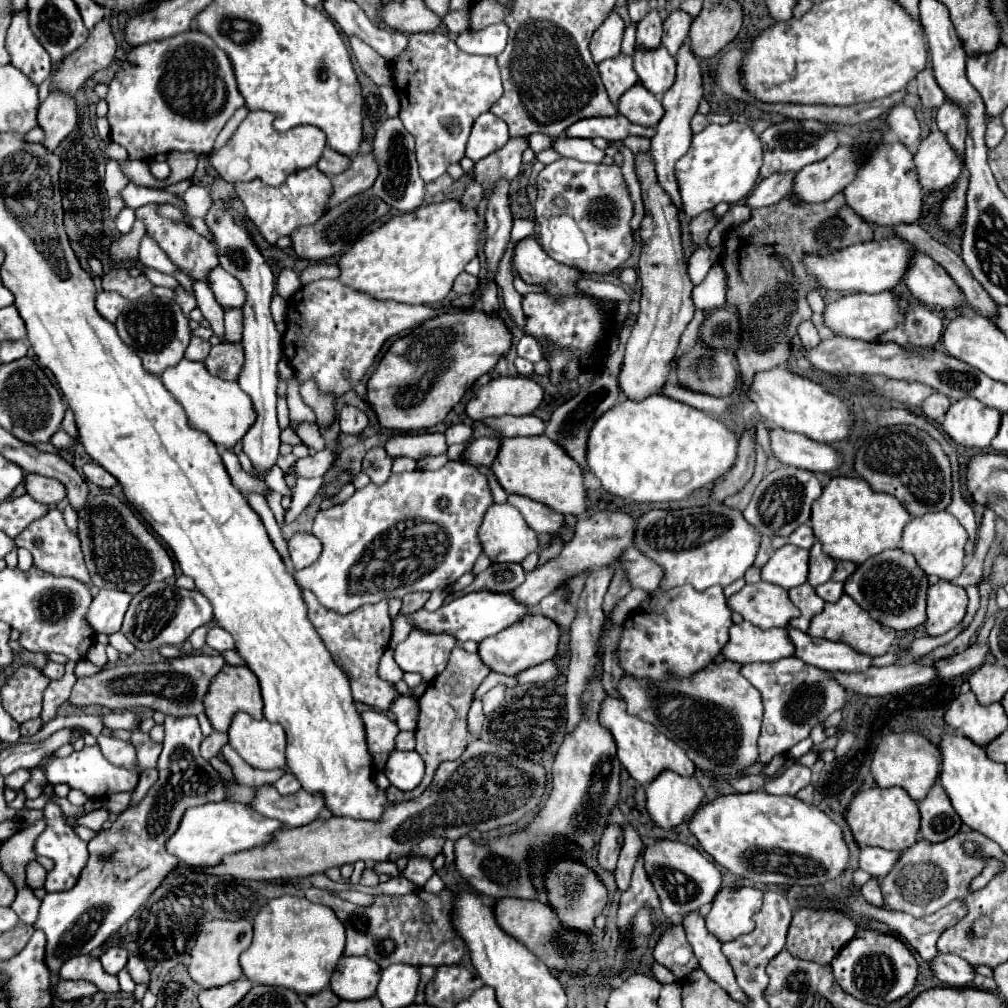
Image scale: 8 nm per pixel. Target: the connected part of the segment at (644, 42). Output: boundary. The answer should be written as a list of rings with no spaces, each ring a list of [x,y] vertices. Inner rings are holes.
[[[651,10],[637,26],[637,46],[643,46],[647,50],[659,48],[661,34],[663,34],[663,18],[659,10]]]

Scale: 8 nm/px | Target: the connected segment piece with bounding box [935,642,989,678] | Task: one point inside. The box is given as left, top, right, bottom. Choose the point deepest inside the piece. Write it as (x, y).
(973, 657)

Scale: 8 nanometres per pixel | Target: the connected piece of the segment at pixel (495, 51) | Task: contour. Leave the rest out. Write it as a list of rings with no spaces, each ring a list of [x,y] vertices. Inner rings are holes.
[[[493,24],[481,32],[467,30],[467,32],[459,34],[459,38],[455,42],[463,52],[469,52],[469,54],[499,56],[507,44],[507,26]]]

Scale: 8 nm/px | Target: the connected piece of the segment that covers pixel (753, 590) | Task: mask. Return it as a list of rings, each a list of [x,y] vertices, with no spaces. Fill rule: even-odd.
[[[763,580],[745,584],[745,588],[733,594],[727,604],[733,612],[739,612],[747,622],[763,630],[775,628],[769,624],[785,626],[791,618],[799,616],[799,608],[789,600],[787,590]]]

